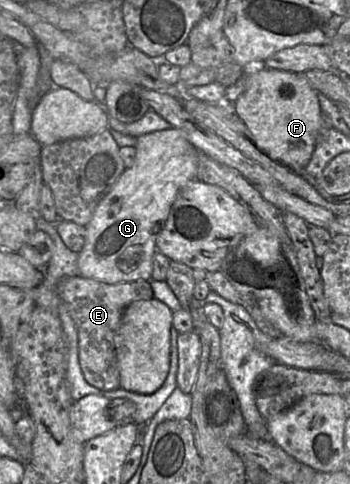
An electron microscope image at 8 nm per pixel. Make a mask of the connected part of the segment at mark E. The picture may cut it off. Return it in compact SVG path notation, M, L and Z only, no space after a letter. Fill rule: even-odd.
M81 276L64 277L57 284L57 293L76 326L79 364L85 380L102 391L120 388L114 336L128 305L154 298L149 281L107 284Z

